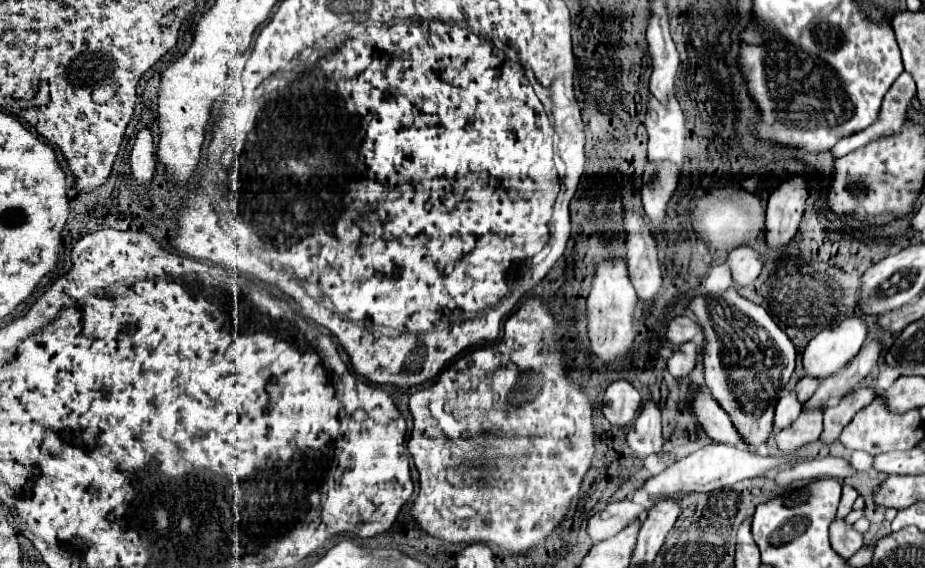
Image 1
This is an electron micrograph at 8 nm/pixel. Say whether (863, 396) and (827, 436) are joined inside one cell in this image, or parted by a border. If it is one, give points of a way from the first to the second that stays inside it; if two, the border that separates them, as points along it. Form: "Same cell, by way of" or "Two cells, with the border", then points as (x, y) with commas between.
Same cell, by way of (827, 422)

